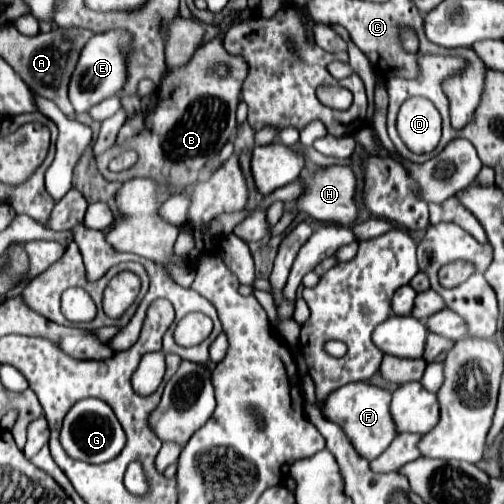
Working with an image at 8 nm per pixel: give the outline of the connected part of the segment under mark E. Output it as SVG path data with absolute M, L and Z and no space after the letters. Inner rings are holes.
M108 31L108 33L100 33L94 35L86 47L82 49L80 61L74 69L72 81L70 81L70 101L76 109L76 113L86 113L90 107L94 107L96 103L112 97L112 95L120 95L122 89L126 87L128 75L126 75L126 49L132 43L132 35L128 31Z

